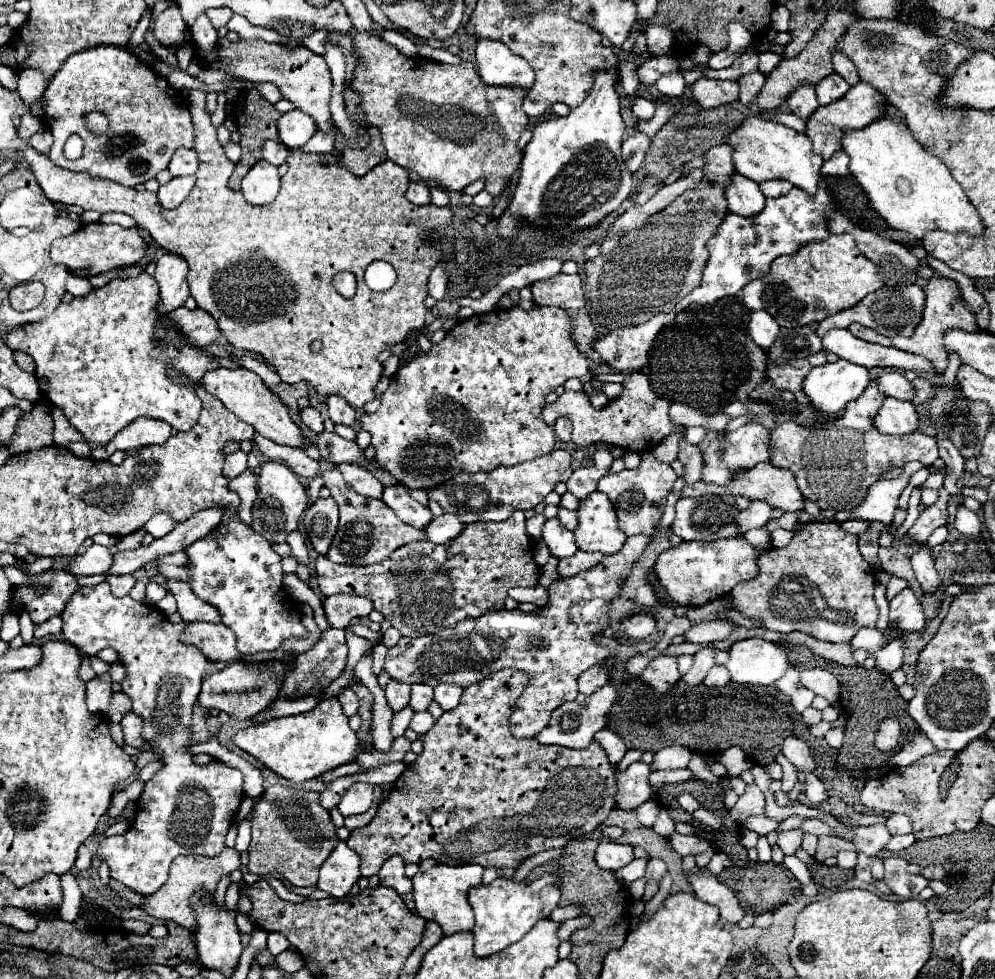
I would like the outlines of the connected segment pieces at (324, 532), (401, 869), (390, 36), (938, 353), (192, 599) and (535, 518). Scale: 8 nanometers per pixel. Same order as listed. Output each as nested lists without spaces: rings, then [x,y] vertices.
[[[333,497],[317,499],[305,511],[303,525],[305,525],[305,531],[309,535],[313,549],[319,555],[327,553],[329,543],[337,531],[337,521],[339,521],[339,511],[337,511],[337,503]]]
[[[397,857],[383,863],[379,871],[379,885],[395,889],[399,895],[413,891],[413,883],[405,877],[405,863],[401,863],[401,859]]]
[[[383,30],[380,35],[376,35],[383,41],[396,46],[396,48],[407,57],[417,57],[418,50],[415,44],[407,37],[390,30]]]
[[[929,279],[929,285],[925,287],[927,293],[927,301],[925,301],[925,311],[923,311],[923,323],[919,323],[919,327],[915,329],[913,337],[893,337],[893,347],[907,351],[907,353],[915,353],[921,355],[925,359],[929,359],[931,363],[935,363],[935,367],[939,371],[947,369],[947,357],[945,357],[945,349],[941,347],[943,343],[943,335],[949,327],[961,327],[961,329],[977,329],[975,323],[975,315],[963,307],[963,299],[961,299],[961,291],[959,285],[953,279]]]
[[[165,579],[165,587],[177,599],[177,611],[183,621],[209,621],[209,623],[221,621],[221,617],[217,615],[217,609],[197,599],[189,583],[179,581],[179,579]]]
[[[535,513],[527,519],[527,533],[533,537],[533,539],[541,539],[541,527],[545,523],[545,515],[543,513]]]

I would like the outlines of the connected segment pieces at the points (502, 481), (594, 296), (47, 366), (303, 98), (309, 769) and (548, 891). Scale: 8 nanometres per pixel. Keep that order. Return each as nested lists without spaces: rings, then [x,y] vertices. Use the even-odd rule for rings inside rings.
[[[555,449],[549,455],[537,457],[527,463],[519,463],[513,467],[497,467],[489,473],[477,475],[459,475],[459,479],[451,479],[433,491],[427,491],[429,499],[435,499],[445,513],[455,513],[465,519],[465,523],[475,521],[505,521],[517,509],[533,509],[537,507],[559,483],[559,477],[571,465],[571,453],[565,449]]]
[[[729,143],[711,147],[705,153],[705,179],[697,191],[681,195],[673,207],[667,207],[661,215],[653,215],[653,219],[637,231],[629,231],[629,235],[625,235],[609,255],[585,261],[587,311],[599,337],[605,337],[609,331],[619,327],[645,323],[651,315],[673,311],[675,305],[689,295],[697,283],[701,283],[703,269],[709,259],[707,241],[717,233],[717,227],[729,213],[725,187],[737,173],[731,153],[733,147]]]
[[[143,271],[131,279],[113,279],[85,297],[75,297],[71,303],[61,303],[49,317],[15,327],[13,331],[3,333],[1,339],[5,339],[3,343],[13,351],[23,351],[35,359],[43,397],[65,411],[67,419],[77,431],[83,433],[85,441],[93,445],[107,445],[123,427],[139,417],[167,421],[177,431],[193,429],[199,419],[201,399],[195,395],[193,385],[201,381],[207,369],[219,367],[219,363],[211,355],[183,343],[183,337],[175,331],[175,327],[171,327],[171,339],[163,347],[153,345],[153,325],[159,321],[157,283]],[[167,367],[173,367],[179,375],[187,377],[189,383],[173,383]]]
[[[219,37],[213,51],[207,55],[207,63],[201,61],[203,67],[215,65],[221,67],[225,73],[247,79],[247,81],[269,81],[275,83],[285,99],[295,103],[297,109],[309,113],[319,131],[331,131],[331,113],[329,113],[329,99],[331,99],[331,73],[323,57],[315,55],[307,47],[299,47],[289,51],[279,43],[267,43],[263,39],[239,39],[229,41],[227,37]]]
[[[337,697],[321,701],[321,707],[317,711],[309,711],[305,715],[293,715],[293,717],[279,717],[269,719],[259,725],[245,727],[237,731],[233,737],[233,743],[259,759],[267,769],[275,771],[277,775],[293,781],[293,783],[305,783],[309,779],[315,779],[323,775],[325,771],[331,771],[339,765],[351,763],[357,755],[357,735],[349,727],[349,719],[341,709],[341,703]]]
[[[543,875],[531,885],[525,885],[523,881],[495,879],[491,885],[471,889],[467,901],[475,913],[475,927],[471,931],[475,935],[475,955],[489,957],[519,941],[539,919],[545,919],[559,905],[559,899],[559,887],[553,875]]]

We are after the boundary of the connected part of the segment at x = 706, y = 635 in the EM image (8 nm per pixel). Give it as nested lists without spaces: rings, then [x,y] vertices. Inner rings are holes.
[[[729,621],[701,623],[699,627],[691,627],[689,631],[685,631],[683,641],[685,643],[711,643],[711,641],[725,639],[733,629],[735,629],[735,625]]]

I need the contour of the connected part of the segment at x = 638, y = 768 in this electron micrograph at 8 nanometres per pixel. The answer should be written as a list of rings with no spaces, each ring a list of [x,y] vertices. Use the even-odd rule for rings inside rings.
[[[633,763],[625,771],[617,771],[617,807],[623,811],[633,811],[645,803],[651,795],[649,787],[651,767],[647,763]]]

